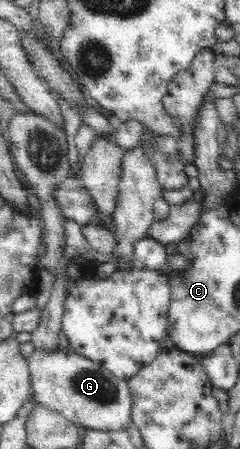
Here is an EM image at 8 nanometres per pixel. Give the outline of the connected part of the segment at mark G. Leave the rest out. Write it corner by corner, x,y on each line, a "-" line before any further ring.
34,349
33,353
25,358
30,373
29,402
40,404
59,412
64,418
75,422
81,430
122,430
132,423
132,397
127,380
120,380
100,363
76,354
70,349

